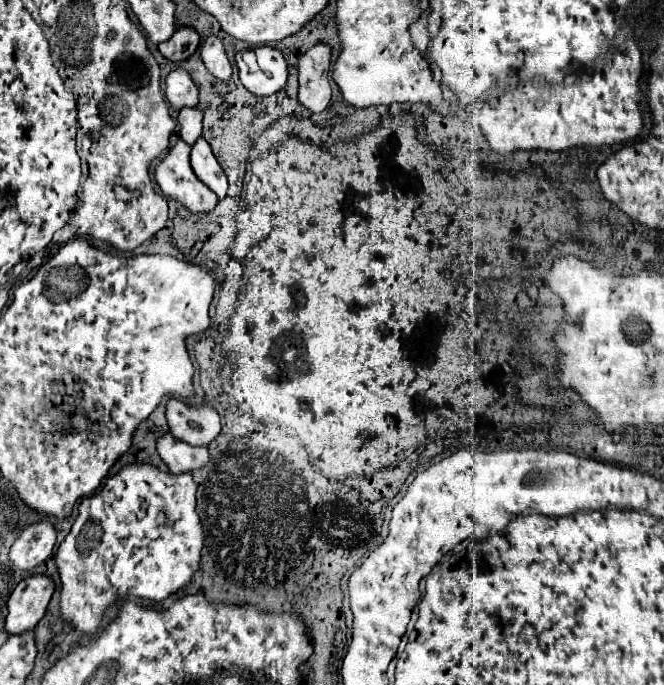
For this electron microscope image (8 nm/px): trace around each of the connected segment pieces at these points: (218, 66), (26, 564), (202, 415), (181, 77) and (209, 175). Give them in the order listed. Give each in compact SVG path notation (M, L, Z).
M209 36L203 46L201 46L201 58L207 70L217 78L217 80L229 80L231 78L231 64L227 60L223 42L217 36Z
M49 522L31 524L21 532L21 536L11 546L9 560L15 568L31 572L51 554L53 544L55 544L55 528Z
M179 400L167 404L167 420L171 434L191 446L209 446L221 434L219 414L211 404L191 408Z
M177 68L177 70L169 72L167 78L165 78L165 86L167 86L165 88L165 96L167 96L169 104L175 110L195 108L197 106L195 84L193 84L191 76L183 68Z
M199 138L191 150L191 166L195 176L207 184L217 196L219 200L223 200L227 196L227 176L223 172L223 168L219 166L217 158L211 152L211 146L207 144L205 138Z

